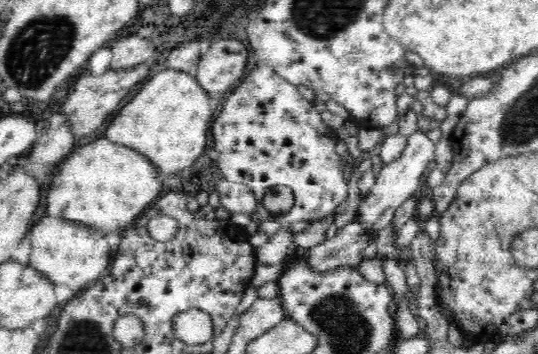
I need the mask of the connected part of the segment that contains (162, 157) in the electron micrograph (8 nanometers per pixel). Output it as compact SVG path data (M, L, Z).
M156 69L148 77L144 85L136 91L136 95L112 117L110 125L104 131L103 139L115 145L123 145L135 153L146 158L147 163L154 165L157 177L169 176L186 167L190 167L202 156L203 147L207 142L207 127L211 119L216 115L210 101L214 97L208 97L192 75L171 69Z

